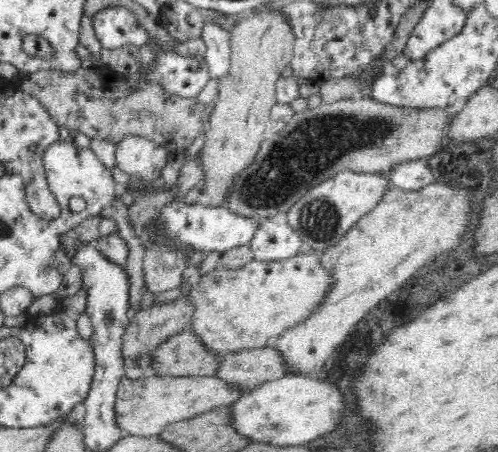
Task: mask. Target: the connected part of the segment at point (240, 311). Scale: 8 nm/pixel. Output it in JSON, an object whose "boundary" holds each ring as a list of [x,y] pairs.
{"boundary":[[[315,252],[280,261],[254,258],[243,267],[220,267],[205,276],[200,276],[198,268],[188,264],[181,277],[181,287],[191,286],[191,299],[195,301],[190,329],[195,328],[210,348],[223,353],[275,343],[283,332],[305,324],[319,313],[337,288],[337,277],[325,268],[323,259]]]}

